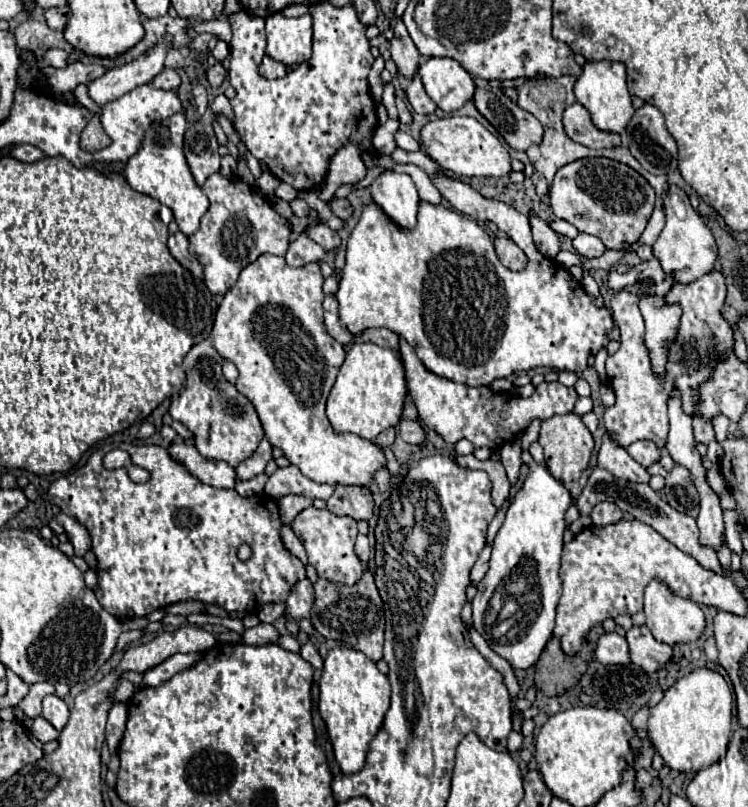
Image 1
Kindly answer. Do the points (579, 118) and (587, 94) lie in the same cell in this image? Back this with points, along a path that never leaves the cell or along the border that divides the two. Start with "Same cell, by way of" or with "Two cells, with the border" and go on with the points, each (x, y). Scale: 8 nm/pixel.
Two cells, with the border (577, 101), (588, 110), (591, 121), (598, 130), (621, 135)

